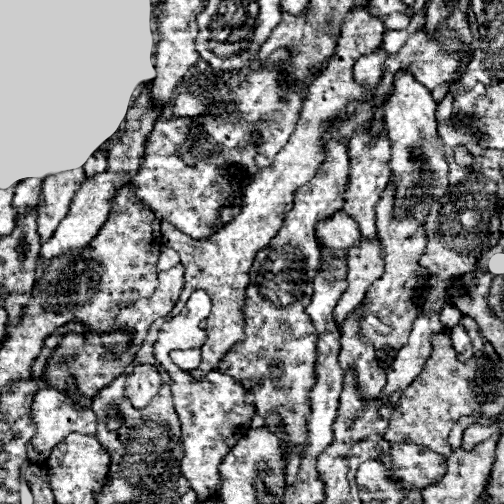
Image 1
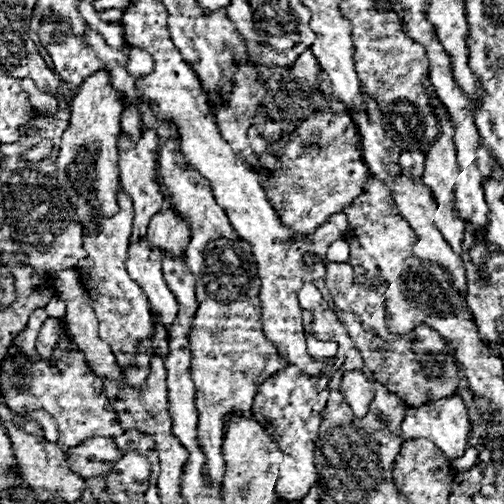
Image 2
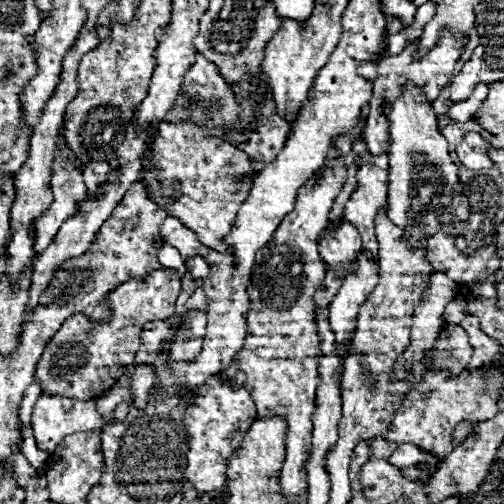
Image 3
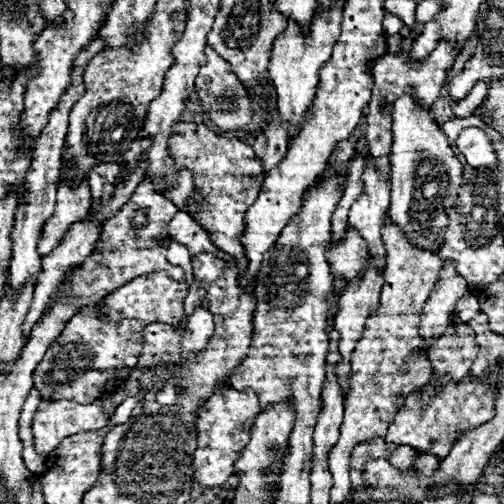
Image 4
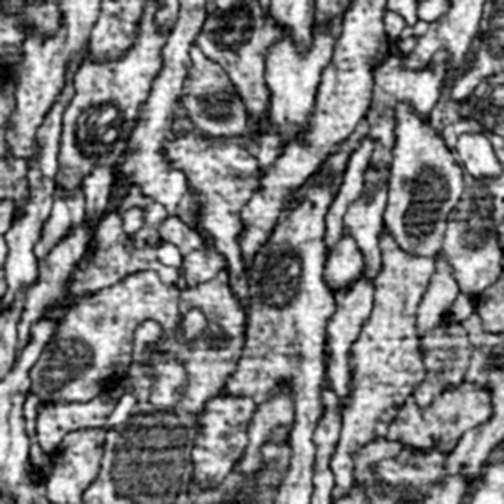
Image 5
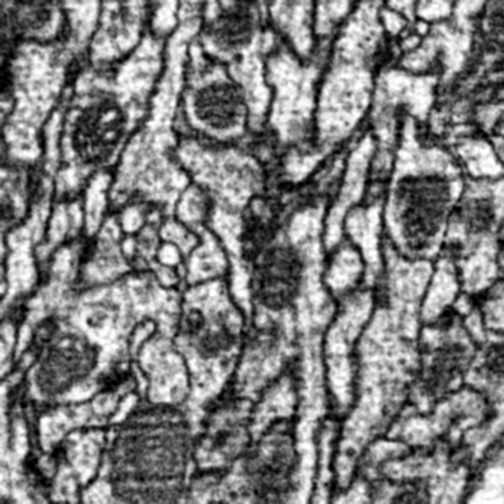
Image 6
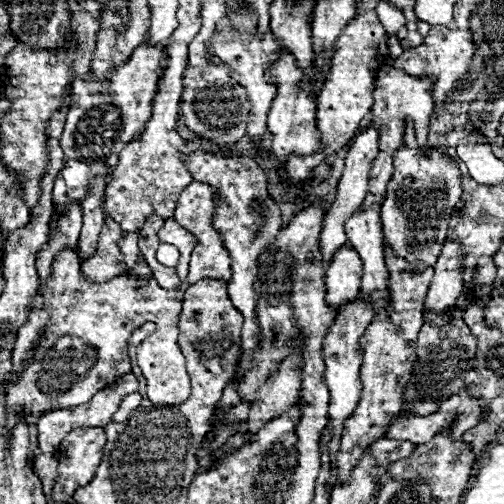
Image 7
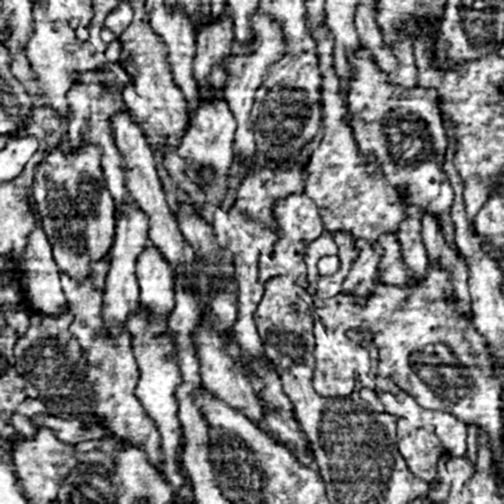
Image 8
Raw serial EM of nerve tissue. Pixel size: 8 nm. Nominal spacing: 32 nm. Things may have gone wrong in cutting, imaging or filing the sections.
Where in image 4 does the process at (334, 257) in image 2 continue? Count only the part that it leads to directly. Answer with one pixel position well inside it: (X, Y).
(178, 255)

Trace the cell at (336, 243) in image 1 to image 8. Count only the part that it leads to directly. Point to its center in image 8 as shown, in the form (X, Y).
(155, 280)

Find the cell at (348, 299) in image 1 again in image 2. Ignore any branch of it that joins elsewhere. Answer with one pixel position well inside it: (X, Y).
(143, 265)

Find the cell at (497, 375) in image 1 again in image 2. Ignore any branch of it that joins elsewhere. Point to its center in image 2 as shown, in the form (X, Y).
(63, 387)

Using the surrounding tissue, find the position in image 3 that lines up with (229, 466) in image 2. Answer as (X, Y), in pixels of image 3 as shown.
(278, 472)

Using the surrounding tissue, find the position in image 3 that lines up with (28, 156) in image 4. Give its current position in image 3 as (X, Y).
(24, 154)

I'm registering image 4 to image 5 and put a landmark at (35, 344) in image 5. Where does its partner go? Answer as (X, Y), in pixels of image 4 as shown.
(38, 345)

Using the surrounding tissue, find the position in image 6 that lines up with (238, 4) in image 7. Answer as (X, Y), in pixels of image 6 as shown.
(238, 4)

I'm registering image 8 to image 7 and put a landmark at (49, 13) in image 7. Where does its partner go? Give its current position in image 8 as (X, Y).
(464, 22)

